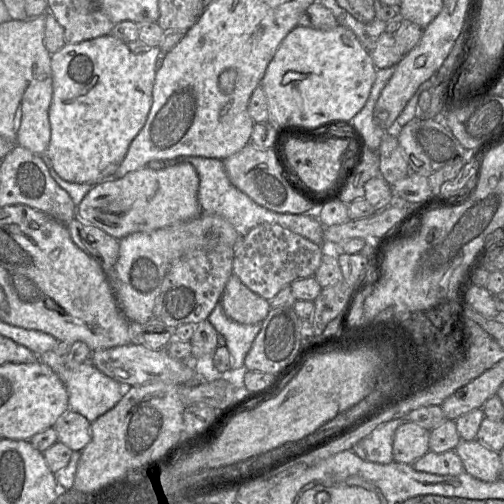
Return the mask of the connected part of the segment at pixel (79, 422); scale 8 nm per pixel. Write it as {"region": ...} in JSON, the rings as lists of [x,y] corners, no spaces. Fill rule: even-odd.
{"region":[[[68,410],[54,425],[58,435],[58,442],[63,443],[72,451],[83,450],[90,442],[91,423],[81,414]]]}

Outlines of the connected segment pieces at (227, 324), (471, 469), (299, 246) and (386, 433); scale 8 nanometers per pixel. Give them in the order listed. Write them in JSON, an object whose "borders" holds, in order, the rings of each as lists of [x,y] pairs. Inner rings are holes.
{"borders":[[[[220,301],[216,304],[207,320],[226,340],[225,346],[231,355],[231,369],[239,369],[244,366],[244,358],[259,333],[262,322],[245,325],[231,320],[225,315]]],[[[477,439],[461,440],[454,451],[460,457],[465,472],[484,482],[494,482],[501,476],[499,452],[491,450]]],[[[261,224],[242,236],[235,245],[233,274],[251,291],[270,301],[293,281],[313,276],[324,249],[278,224]]],[[[395,419],[378,426],[370,435],[359,441],[351,451],[364,461],[387,465],[393,459],[393,439],[395,431],[404,419]]]]}

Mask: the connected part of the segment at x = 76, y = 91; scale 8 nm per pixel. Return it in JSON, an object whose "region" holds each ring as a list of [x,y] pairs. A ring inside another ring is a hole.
{"region":[[[112,34],[79,43],[67,43],[51,54],[53,99],[49,110],[51,139],[46,154],[55,171],[68,182],[96,185],[114,177],[130,144],[144,127],[153,103],[156,62],[159,47],[142,54],[133,53],[128,44]]]}

